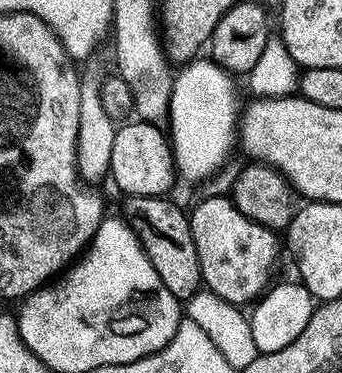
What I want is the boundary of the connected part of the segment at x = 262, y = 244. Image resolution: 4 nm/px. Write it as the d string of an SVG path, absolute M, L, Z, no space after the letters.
M227 194L212 195L209 199L202 200L196 208L191 208L188 220L190 233L194 233L194 245L198 248L198 265L202 265L203 286L232 304L255 304L273 282L272 270L276 267L277 232L250 221L246 213L238 211Z

